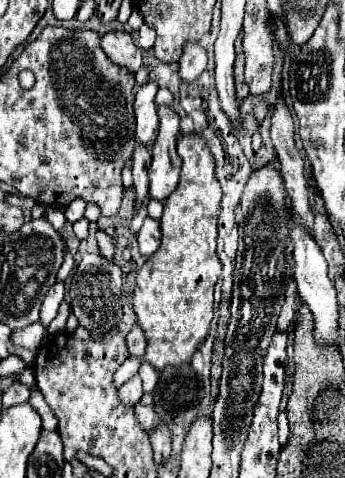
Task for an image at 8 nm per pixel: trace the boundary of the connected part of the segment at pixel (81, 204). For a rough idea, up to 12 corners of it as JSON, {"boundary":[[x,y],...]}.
{"boundary":[[82,198],[66,208],[66,220],[74,224],[84,216],[86,202]]}

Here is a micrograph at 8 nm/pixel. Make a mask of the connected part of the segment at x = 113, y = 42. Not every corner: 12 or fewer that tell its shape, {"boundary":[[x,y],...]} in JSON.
{"boundary":[[106,32],[102,50],[130,72],[142,66],[142,50],[128,32]]}

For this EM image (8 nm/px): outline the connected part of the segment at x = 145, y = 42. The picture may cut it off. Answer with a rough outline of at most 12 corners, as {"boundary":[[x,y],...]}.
{"boundary":[[148,24],[138,32],[138,46],[150,50],[156,32]]}

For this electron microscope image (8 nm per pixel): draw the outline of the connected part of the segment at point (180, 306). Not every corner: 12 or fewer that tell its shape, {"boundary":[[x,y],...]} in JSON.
{"boundary":[[198,134],[164,200],[134,312],[156,370],[206,340],[222,192]]}

